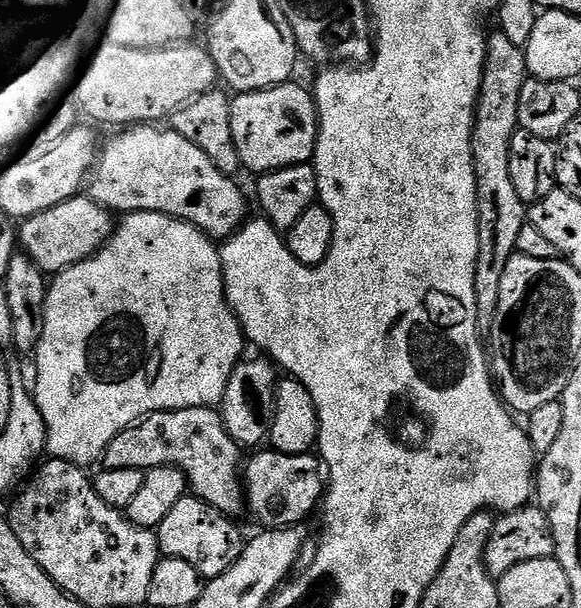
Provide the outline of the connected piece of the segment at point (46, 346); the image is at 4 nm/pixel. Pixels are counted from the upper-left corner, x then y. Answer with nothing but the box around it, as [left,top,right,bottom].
[33,212,245,466]

